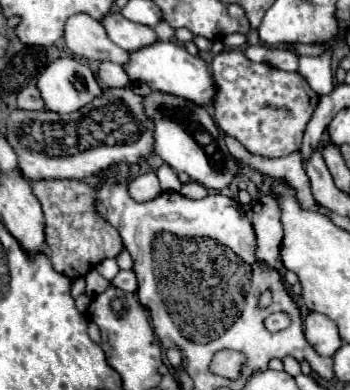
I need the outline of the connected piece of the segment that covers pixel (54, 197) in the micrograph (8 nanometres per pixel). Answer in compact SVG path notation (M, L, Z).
M41 179L31 183L35 197L39 199L45 215L45 243L49 247L49 257L55 271L77 279L85 277L97 263L109 257L117 257L123 249L119 231L107 225L93 209L93 187L83 181L61 181L61 179Z

